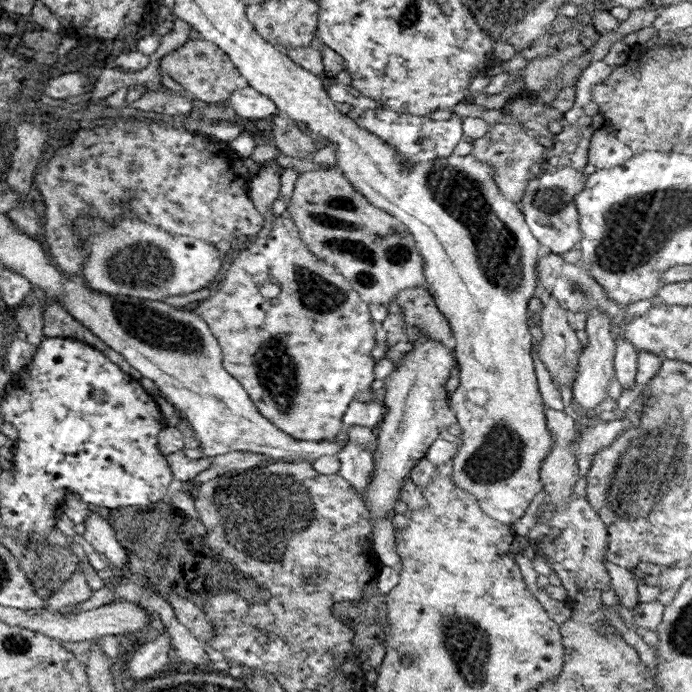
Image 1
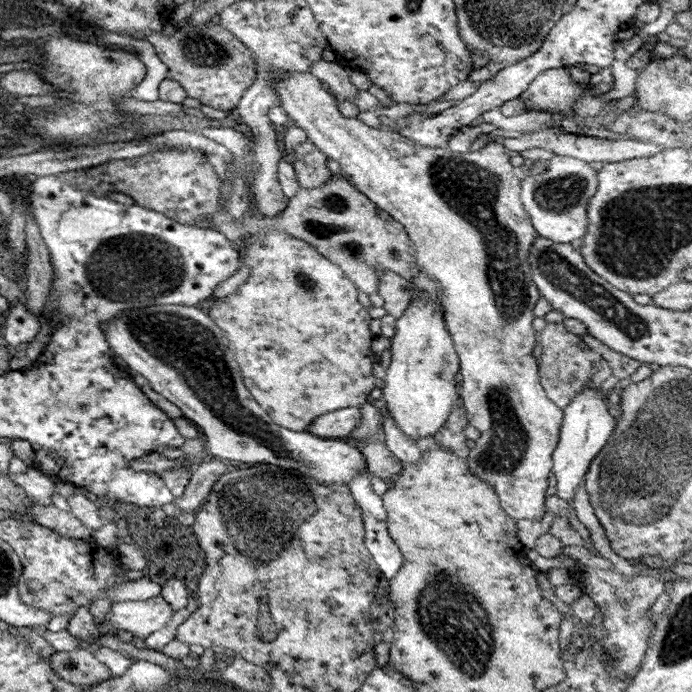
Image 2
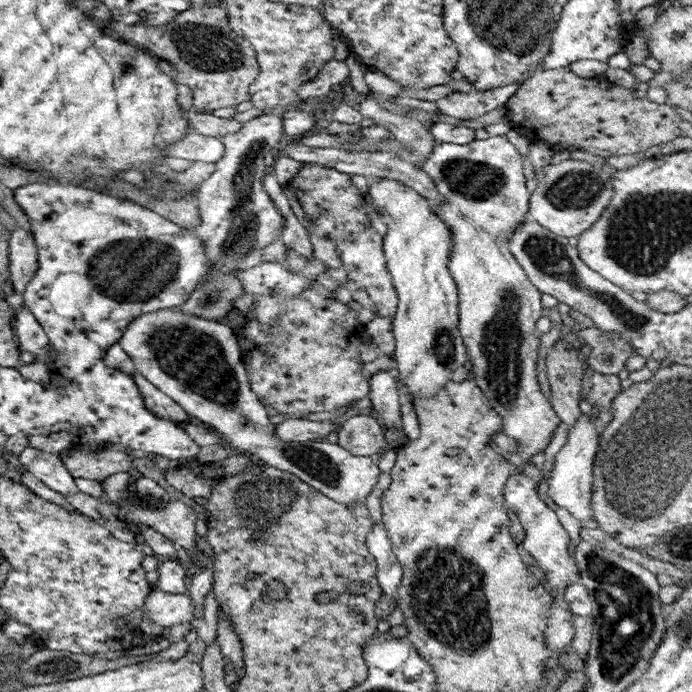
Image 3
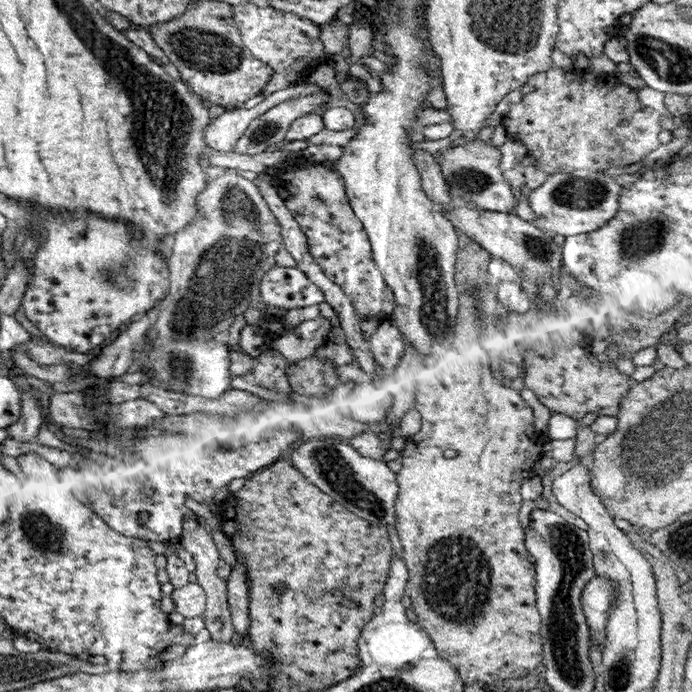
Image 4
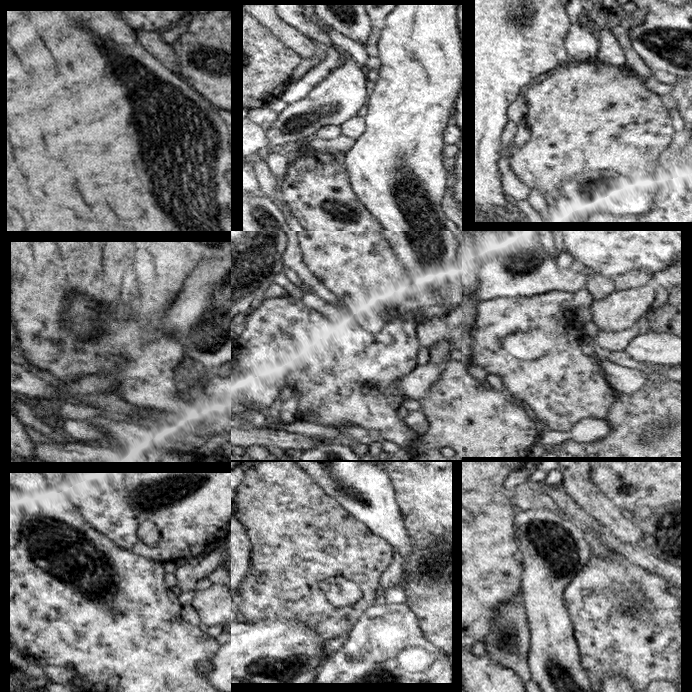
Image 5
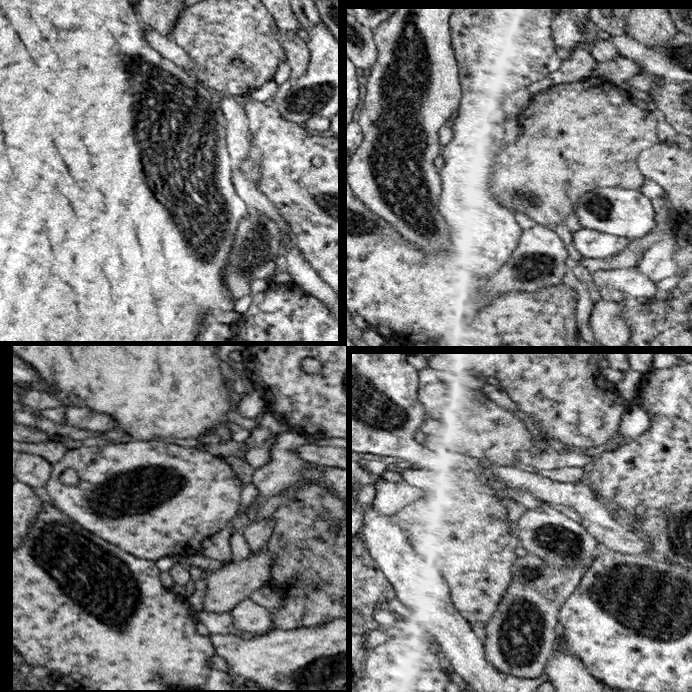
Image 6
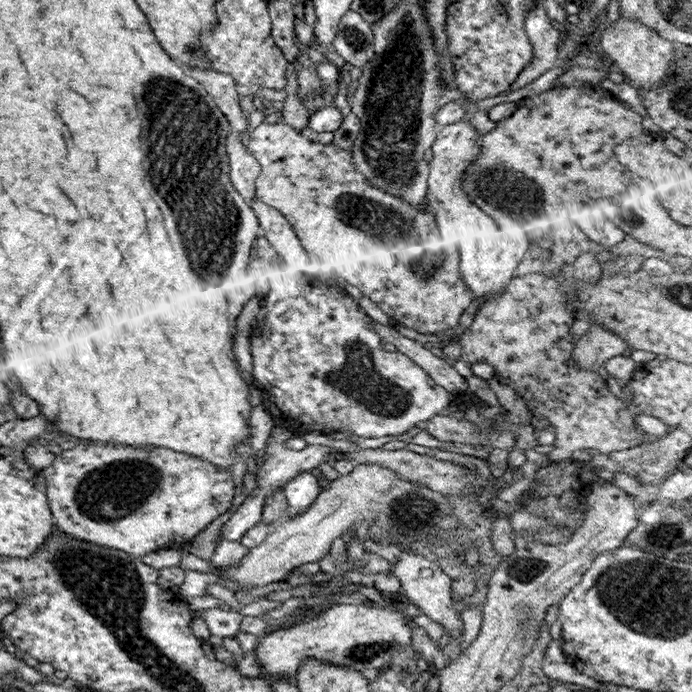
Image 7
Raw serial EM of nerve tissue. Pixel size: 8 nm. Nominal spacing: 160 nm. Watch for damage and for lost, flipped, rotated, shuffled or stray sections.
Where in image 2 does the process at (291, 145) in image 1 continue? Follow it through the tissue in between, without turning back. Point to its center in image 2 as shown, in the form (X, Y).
(309, 166)

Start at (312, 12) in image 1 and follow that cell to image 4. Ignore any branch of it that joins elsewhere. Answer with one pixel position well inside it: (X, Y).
(290, 44)

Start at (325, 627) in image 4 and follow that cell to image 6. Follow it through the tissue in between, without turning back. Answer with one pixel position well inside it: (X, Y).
(318, 557)

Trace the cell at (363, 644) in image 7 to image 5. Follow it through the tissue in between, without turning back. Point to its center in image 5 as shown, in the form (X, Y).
(280, 656)

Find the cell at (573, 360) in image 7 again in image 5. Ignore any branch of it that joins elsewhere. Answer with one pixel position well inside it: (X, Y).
(620, 310)

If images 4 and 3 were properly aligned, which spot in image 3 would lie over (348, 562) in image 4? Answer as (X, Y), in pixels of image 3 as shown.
(341, 564)

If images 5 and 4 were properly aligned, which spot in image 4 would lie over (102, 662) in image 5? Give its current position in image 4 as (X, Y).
(93, 652)

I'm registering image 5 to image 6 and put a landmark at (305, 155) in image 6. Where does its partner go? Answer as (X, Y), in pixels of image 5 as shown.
(321, 163)

